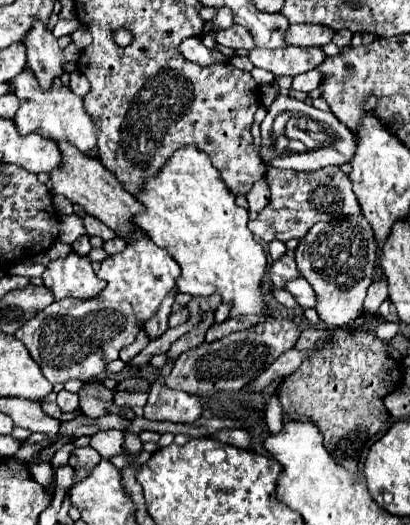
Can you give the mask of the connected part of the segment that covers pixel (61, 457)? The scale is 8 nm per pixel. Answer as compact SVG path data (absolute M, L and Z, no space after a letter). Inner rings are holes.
M73 442L68 444L64 444L62 448L58 448L56 452L54 452L54 456L52 456L52 460L50 460L50 464L52 464L52 468L56 470L58 466L64 466L64 464L68 464L68 456L70 456L70 452L74 450L76 446Z

